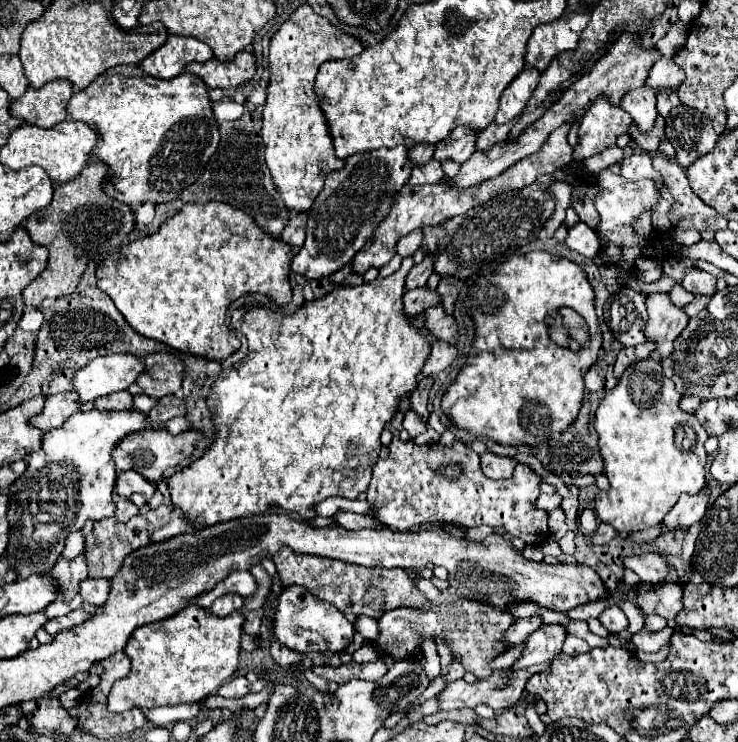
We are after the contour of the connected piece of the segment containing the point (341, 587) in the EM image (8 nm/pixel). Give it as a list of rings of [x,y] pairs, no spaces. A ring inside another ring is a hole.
[[[284,547],[272,557],[282,587],[300,585],[314,597],[332,603],[342,613],[368,615],[372,619],[382,617],[382,613],[398,609],[398,607],[414,607],[414,609],[430,609],[430,601],[422,595],[414,581],[402,569],[370,569],[362,565],[352,565],[336,559],[322,559],[314,555],[296,555],[292,549]]]

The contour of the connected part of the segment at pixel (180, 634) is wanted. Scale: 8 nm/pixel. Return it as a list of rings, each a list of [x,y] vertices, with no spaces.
[[[188,605],[182,613],[166,621],[142,625],[130,635],[124,653],[132,661],[132,671],[126,679],[118,679],[108,695],[108,711],[122,713],[132,707],[152,709],[160,705],[202,703],[226,683],[236,667],[240,655],[240,635],[244,617],[232,613],[230,617],[214,617],[202,607]]]

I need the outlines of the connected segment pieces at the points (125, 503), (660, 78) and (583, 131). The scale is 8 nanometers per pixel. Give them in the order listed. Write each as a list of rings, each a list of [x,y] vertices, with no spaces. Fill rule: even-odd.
[[[116,493],[112,495],[112,499],[114,499],[114,503],[116,503],[116,521],[120,521],[120,523],[126,523],[130,517],[134,517],[134,515],[138,515],[138,507],[130,501],[130,499],[124,499],[124,497],[118,497]]]
[[[662,57],[658,59],[652,69],[650,69],[650,75],[646,79],[646,87],[654,89],[656,93],[672,93],[676,91],[676,87],[684,81],[684,73],[682,69],[678,69],[678,65],[674,65],[674,61],[668,57]]]
[[[604,97],[594,101],[594,105],[586,111],[580,123],[578,145],[574,147],[574,161],[582,163],[592,155],[602,153],[608,147],[616,145],[616,137],[626,133],[632,119],[620,107],[614,107]]]

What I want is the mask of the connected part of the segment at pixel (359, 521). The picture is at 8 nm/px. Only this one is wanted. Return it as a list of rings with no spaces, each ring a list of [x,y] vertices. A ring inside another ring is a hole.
[[[336,513],[334,517],[336,517],[336,521],[340,523],[340,527],[344,527],[344,529],[348,529],[348,531],[356,531],[356,529],[364,529],[364,527],[372,527],[372,529],[382,527],[382,529],[384,529],[384,525],[378,525],[378,523],[374,521],[374,517],[370,517],[370,515]]]

